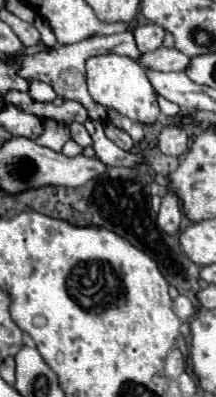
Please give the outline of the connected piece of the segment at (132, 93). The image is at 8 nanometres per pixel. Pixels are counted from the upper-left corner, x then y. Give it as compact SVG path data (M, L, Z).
M97 55L97 57L89 57L87 59L87 87L89 93L93 97L95 103L115 109L121 115L133 119L133 121L141 121L145 125L153 125L159 117L159 105L157 105L157 97L155 91L145 75L145 71L137 65L137 61L133 61L131 57L125 55Z

